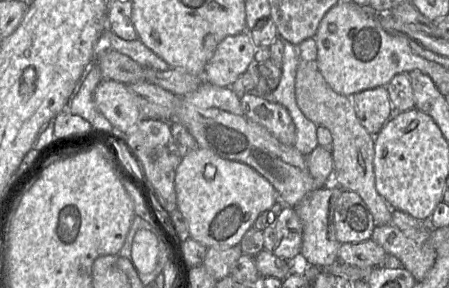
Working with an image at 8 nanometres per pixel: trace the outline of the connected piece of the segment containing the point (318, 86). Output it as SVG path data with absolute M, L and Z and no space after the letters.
M300 59L295 79L296 102L307 119L317 126L327 128L332 135L331 154L334 162L332 183L343 190L357 193L367 205L377 225L392 224L392 208L379 195L375 188L373 171L374 138L359 122L351 97L335 92L315 67Z

